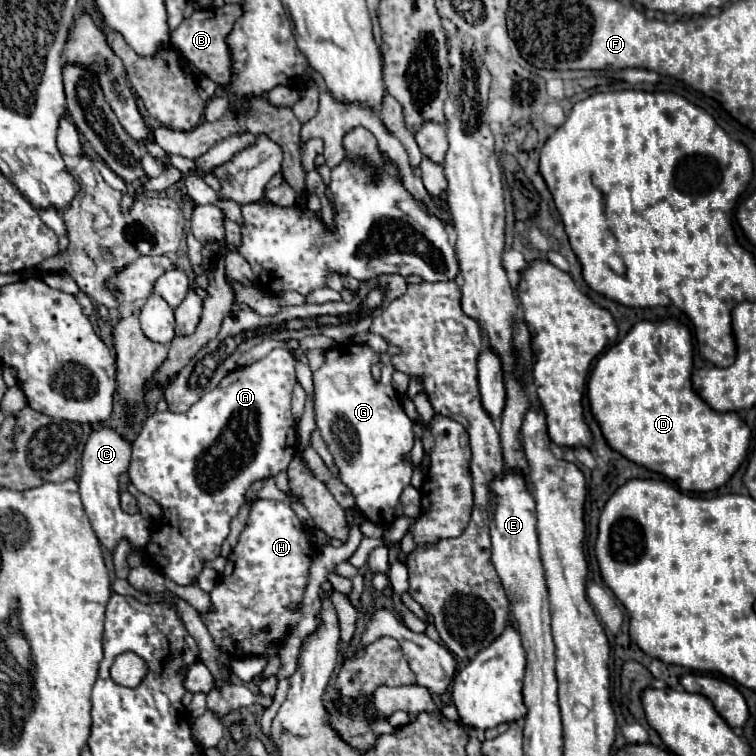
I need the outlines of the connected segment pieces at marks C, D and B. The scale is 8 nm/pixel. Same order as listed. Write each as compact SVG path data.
M102 426L102 428L92 430L92 434L84 446L84 454L82 454L82 470L80 470L80 480L78 480L82 504L90 518L96 538L110 552L116 548L116 544L122 538L130 540L136 546L146 546L150 542L150 534L152 534L152 524L146 518L142 518L140 514L126 514L120 508L118 478L122 472L126 472L126 468L130 464L130 452L132 452L132 446L118 432Z
M666 318L666 320L656 320L656 322L650 322L650 320L642 320L638 324L634 324L634 328L626 334L626 338L622 342L618 342L616 346L608 348L596 362L592 374L590 374L590 382L588 382L588 400L590 400L590 406L592 406L592 414L596 416L602 432L604 432L604 438L608 440L608 444L620 452L622 456L626 456L628 460L636 462L636 464L642 464L646 468L652 468L654 472L660 472L664 474L666 478L670 478L670 482L674 482L680 490L684 492L710 492L710 490L716 490L720 488L722 484L728 482L728 478L740 468L740 464L744 462L746 454L748 454L748 448L750 448L750 438L752 438L752 430L750 426L736 414L736 412L716 412L712 410L692 388L692 364L694 364L694 346L692 346L692 334L688 330L688 326L684 326L682 322L674 320L674 318Z
M226 4L222 8L210 8L210 10L196 10L192 16L188 16L174 32L172 32L172 44L182 52L184 58L194 62L212 82L224 86L232 80L232 56L230 48L226 44L226 36L232 32L234 24L242 16L242 4Z

